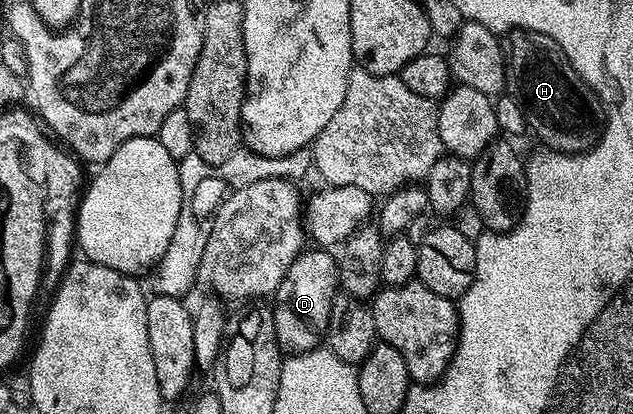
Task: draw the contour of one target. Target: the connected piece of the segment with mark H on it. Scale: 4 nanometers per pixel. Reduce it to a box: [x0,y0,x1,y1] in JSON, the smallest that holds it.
[504,29,604,153]

